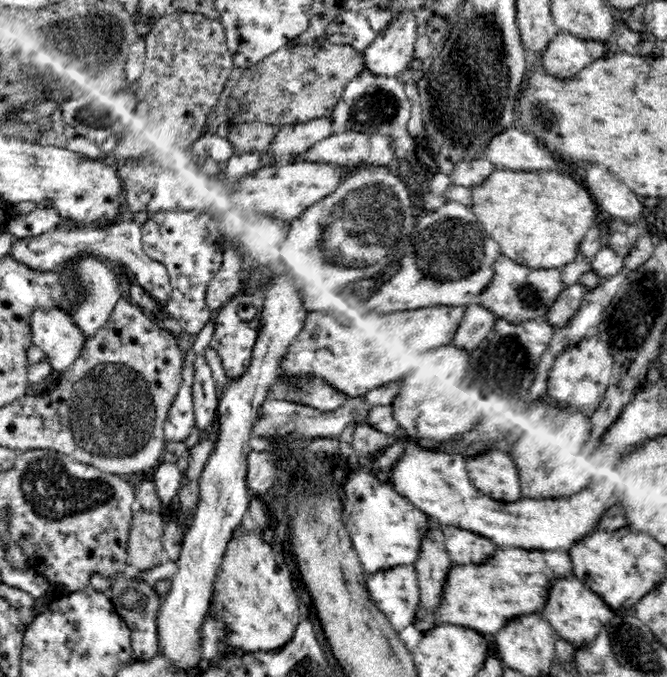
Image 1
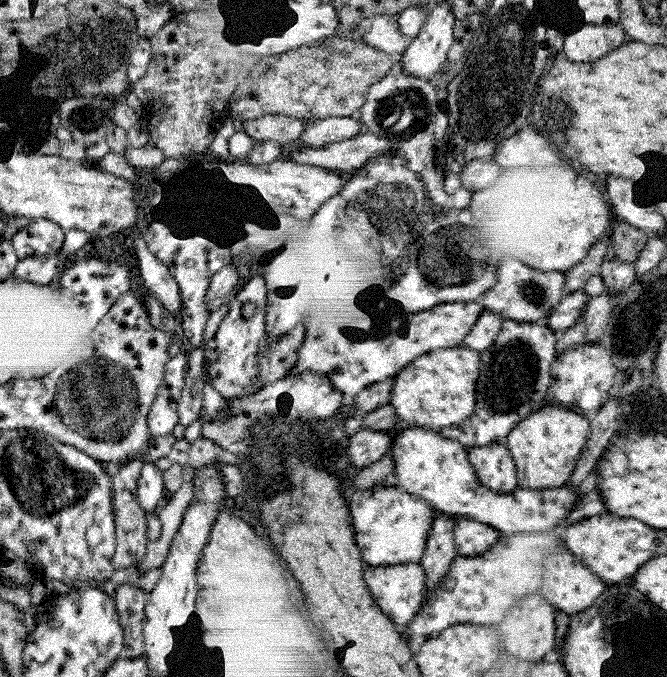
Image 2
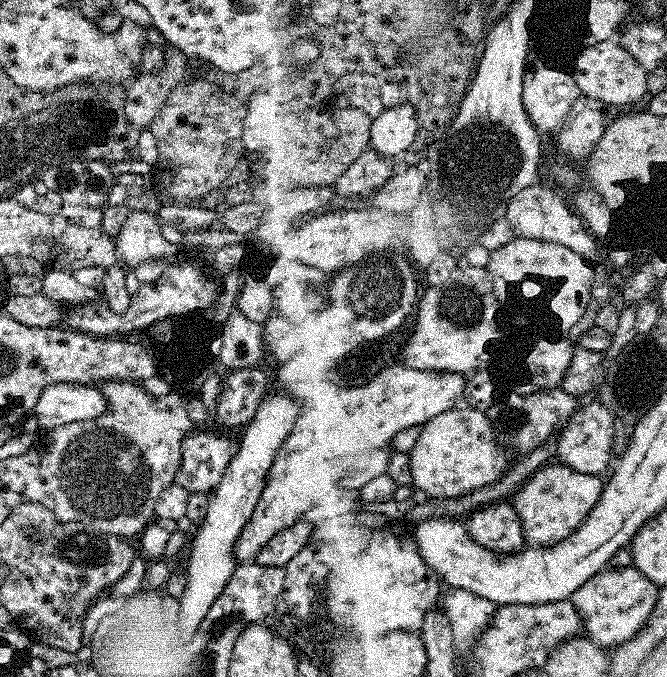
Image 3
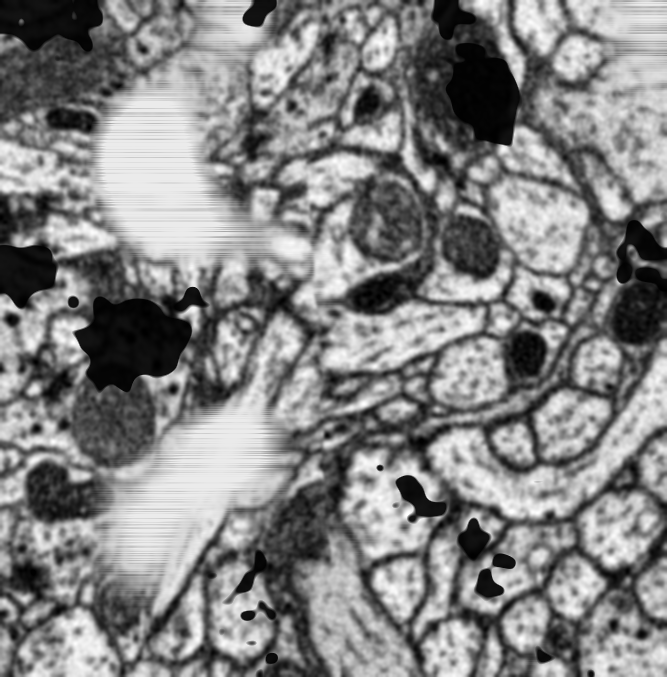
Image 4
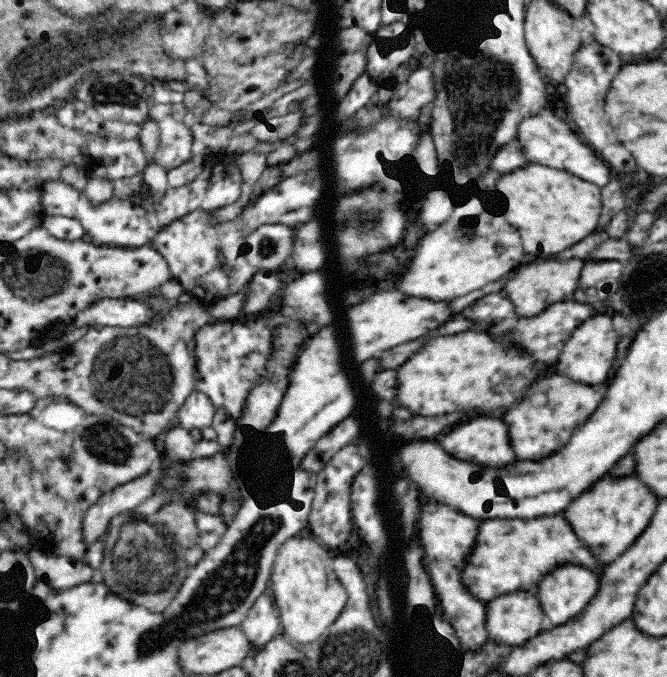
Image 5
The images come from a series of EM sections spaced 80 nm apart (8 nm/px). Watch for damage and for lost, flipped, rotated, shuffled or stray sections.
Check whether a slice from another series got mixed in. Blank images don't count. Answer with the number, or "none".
none

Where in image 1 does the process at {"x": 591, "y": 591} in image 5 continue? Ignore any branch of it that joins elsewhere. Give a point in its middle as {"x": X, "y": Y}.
{"x": 575, "y": 615}

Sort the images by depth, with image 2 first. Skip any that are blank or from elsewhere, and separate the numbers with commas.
2, 1, 4, 3, 5

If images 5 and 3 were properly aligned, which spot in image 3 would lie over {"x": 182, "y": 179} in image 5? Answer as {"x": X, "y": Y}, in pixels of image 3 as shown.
{"x": 151, "y": 268}

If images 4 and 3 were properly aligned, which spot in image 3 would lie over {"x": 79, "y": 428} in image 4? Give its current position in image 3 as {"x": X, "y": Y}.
{"x": 62, "y": 486}

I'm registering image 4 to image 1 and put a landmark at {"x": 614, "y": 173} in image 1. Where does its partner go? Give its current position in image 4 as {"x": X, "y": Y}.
{"x": 615, "y": 180}

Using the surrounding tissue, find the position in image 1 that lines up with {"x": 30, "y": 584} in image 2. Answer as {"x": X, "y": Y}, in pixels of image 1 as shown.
{"x": 35, "y": 580}

